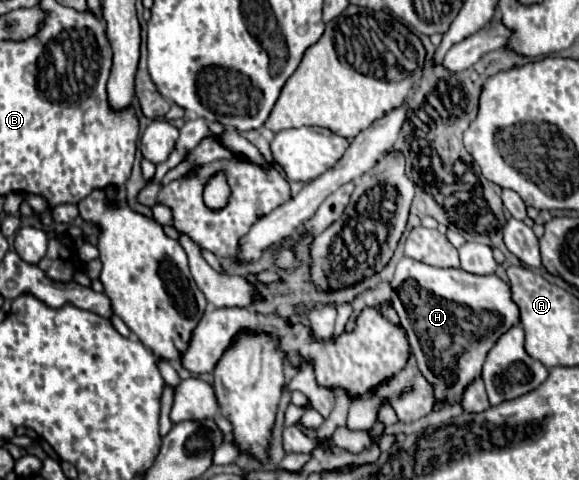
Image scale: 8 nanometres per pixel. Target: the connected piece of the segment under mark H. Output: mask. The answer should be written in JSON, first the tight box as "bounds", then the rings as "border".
{"bounds":[391,258,519,404],"border":[[[403,258],[397,264],[393,282],[391,282],[391,304],[397,310],[403,328],[407,330],[409,344],[415,350],[417,364],[425,378],[435,386],[437,400],[447,398],[449,404],[459,402],[463,390],[469,386],[469,380],[475,380],[481,374],[481,366],[489,348],[497,338],[519,322],[517,304],[509,296],[509,288],[495,274],[477,276],[465,272],[463,268],[435,268],[411,258]]]}

